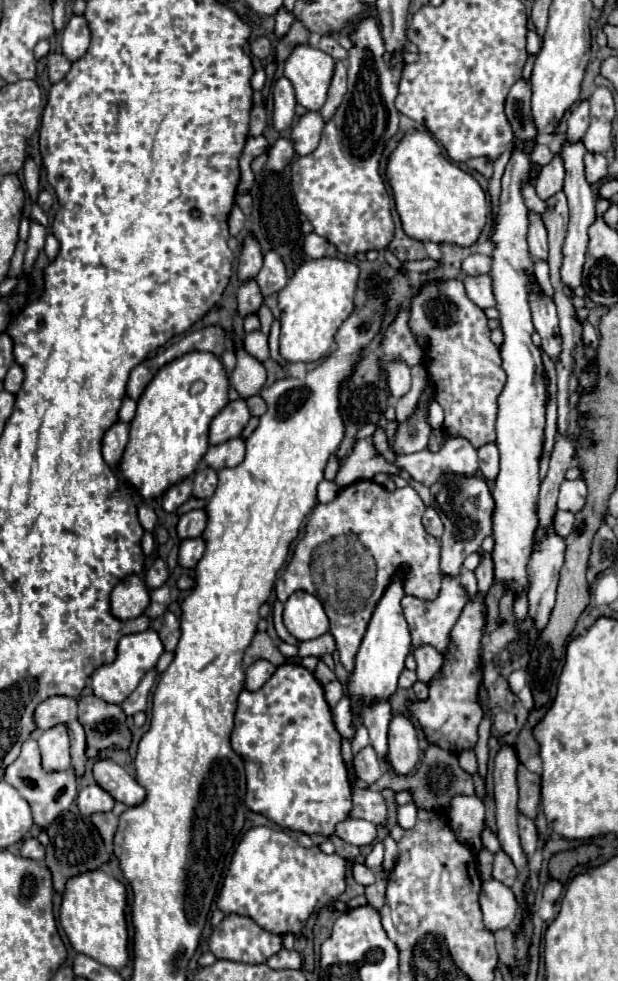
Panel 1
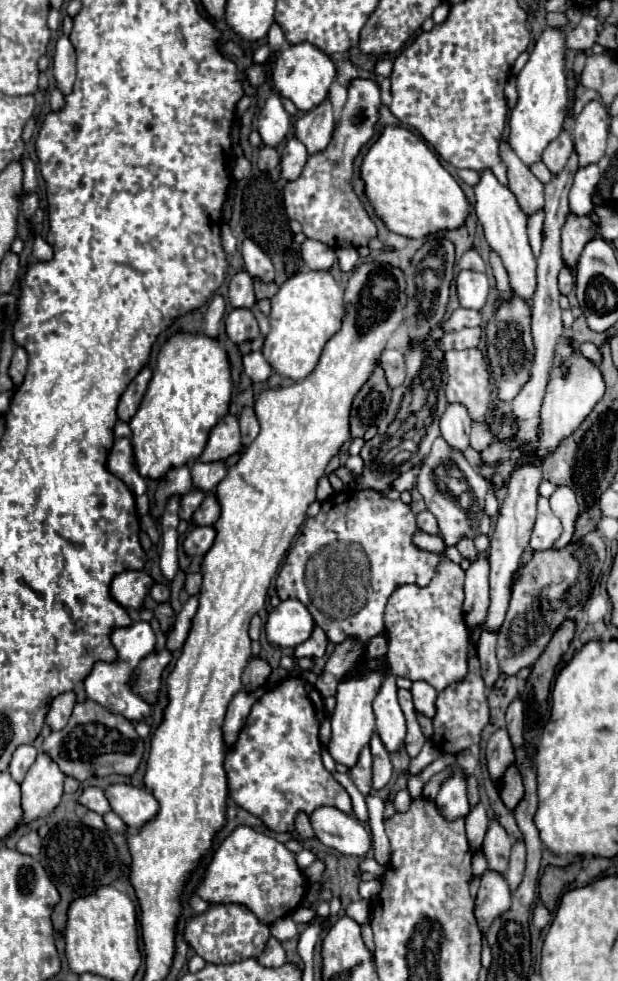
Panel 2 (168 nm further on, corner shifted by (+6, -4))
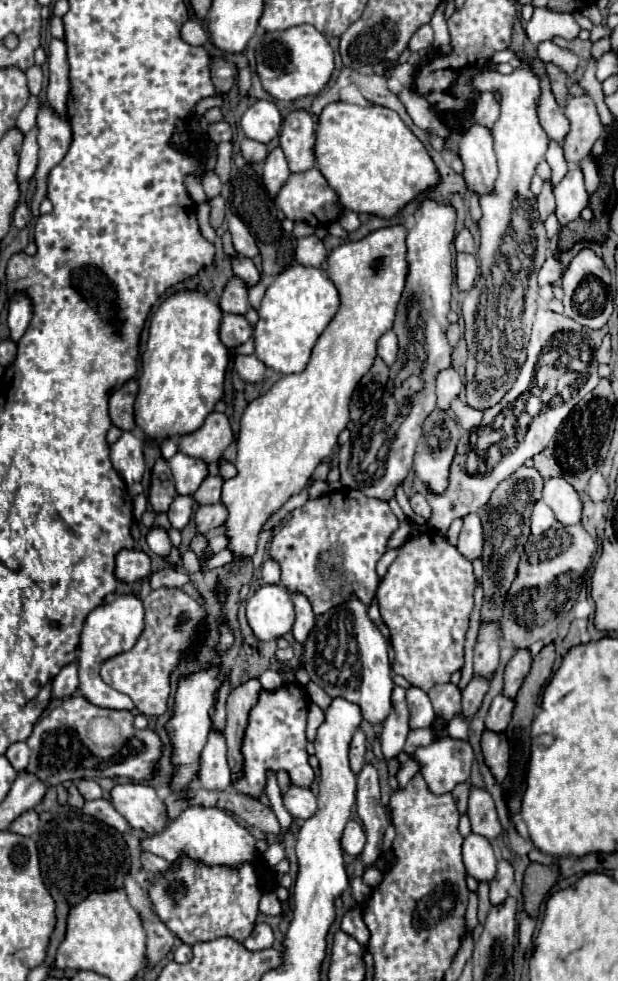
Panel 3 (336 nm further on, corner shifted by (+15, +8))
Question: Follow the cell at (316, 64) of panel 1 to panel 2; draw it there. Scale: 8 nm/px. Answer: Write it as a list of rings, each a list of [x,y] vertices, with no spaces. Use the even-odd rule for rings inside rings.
[[[308,42],[302,44],[294,44],[286,50],[282,50],[276,58],[274,70],[272,70],[272,80],[274,80],[274,88],[288,100],[292,100],[296,104],[298,110],[308,112],[312,108],[316,108],[328,94],[328,88],[332,84],[336,76],[336,68],[334,62],[330,60],[330,56],[326,56],[322,50],[314,48]]]

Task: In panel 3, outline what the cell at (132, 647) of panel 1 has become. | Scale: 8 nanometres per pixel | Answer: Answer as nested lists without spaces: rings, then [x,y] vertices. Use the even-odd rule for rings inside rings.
[[[135,592],[131,594],[121,594],[119,598],[115,598],[113,602],[109,604],[103,604],[103,606],[97,606],[85,620],[85,626],[83,626],[83,632],[81,632],[81,644],[79,644],[79,656],[77,656],[77,662],[79,662],[79,690],[81,694],[93,702],[95,706],[101,706],[101,708],[113,708],[113,710],[129,710],[129,712],[135,712],[135,704],[129,696],[113,690],[111,686],[107,686],[100,676],[100,667],[103,662],[109,658],[116,656],[123,652],[123,650],[131,650],[137,642],[137,638],[141,636],[143,632],[143,602],[137,598]]]

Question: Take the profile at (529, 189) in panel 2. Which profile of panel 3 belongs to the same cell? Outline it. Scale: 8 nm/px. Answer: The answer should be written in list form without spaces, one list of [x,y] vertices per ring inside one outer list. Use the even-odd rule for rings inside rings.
[[[483,92],[481,98],[477,100],[477,106],[473,108],[475,112],[475,122],[493,128],[495,120],[499,118],[499,102],[495,100],[493,92]]]

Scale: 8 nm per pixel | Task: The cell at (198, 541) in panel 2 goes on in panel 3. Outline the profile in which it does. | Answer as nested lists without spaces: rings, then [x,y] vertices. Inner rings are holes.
[[[217,502],[217,504],[209,504],[209,506],[201,506],[195,514],[195,522],[197,522],[197,530],[199,532],[209,532],[211,528],[217,528],[225,522],[225,518],[229,516],[229,512],[225,510],[225,504]]]

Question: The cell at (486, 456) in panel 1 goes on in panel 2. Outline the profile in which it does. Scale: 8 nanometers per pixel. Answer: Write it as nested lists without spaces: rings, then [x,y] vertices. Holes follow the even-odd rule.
[[[472,422],[470,446],[476,452],[482,452],[493,440],[493,433],[487,423]]]

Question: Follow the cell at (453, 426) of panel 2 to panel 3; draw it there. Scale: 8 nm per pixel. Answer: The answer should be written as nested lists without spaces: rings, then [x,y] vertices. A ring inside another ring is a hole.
[[[445,368],[437,374],[437,408],[449,410],[451,400],[461,392],[463,380],[455,368]]]

